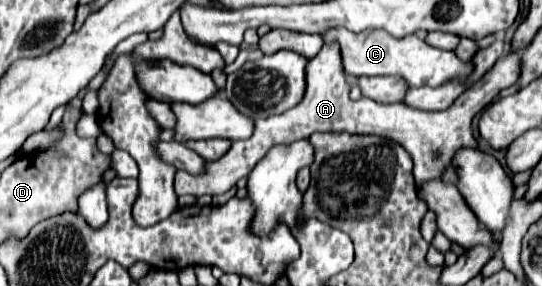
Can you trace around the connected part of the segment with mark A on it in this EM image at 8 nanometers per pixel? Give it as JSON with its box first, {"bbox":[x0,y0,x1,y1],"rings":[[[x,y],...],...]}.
{"bbox":[176,44,520,198],"rings":[[[326,44],[310,62],[306,68],[306,94],[304,100],[286,110],[280,116],[268,116],[264,120],[254,120],[254,132],[246,140],[236,140],[232,142],[232,148],[214,162],[206,162],[206,172],[198,176],[190,176],[188,172],[178,170],[176,172],[176,194],[192,194],[196,198],[210,194],[222,194],[228,192],[240,178],[246,178],[252,168],[256,166],[258,160],[266,156],[266,152],[274,144],[292,144],[296,140],[308,138],[314,132],[350,132],[350,134],[378,134],[384,138],[394,138],[398,140],[408,154],[414,160],[414,178],[416,184],[422,184],[426,180],[442,176],[442,164],[446,160],[452,160],[454,152],[458,148],[478,148],[472,130],[470,130],[470,120],[482,112],[496,96],[500,90],[510,88],[518,80],[520,72],[520,52],[510,52],[504,54],[482,80],[472,84],[454,104],[446,110],[440,112],[424,112],[410,108],[406,104],[378,104],[368,98],[360,98],[352,102],[348,98],[348,84],[344,78],[342,70],[342,58],[340,58],[340,48],[338,44]]]}

